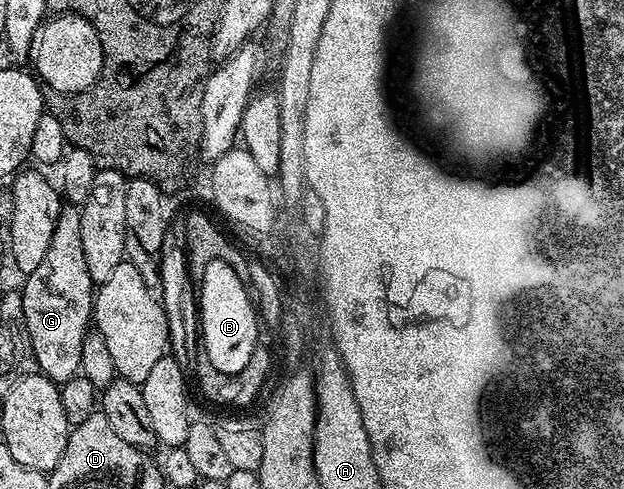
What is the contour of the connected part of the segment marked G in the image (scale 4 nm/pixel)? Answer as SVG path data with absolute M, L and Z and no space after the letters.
M67 205L60 210L57 229L53 229L53 241L49 241L49 249L41 265L25 275L21 286L25 325L29 341L33 341L39 371L57 385L80 374L83 342L93 323L93 300L97 287L85 265L79 213L80 208L75 205Z

